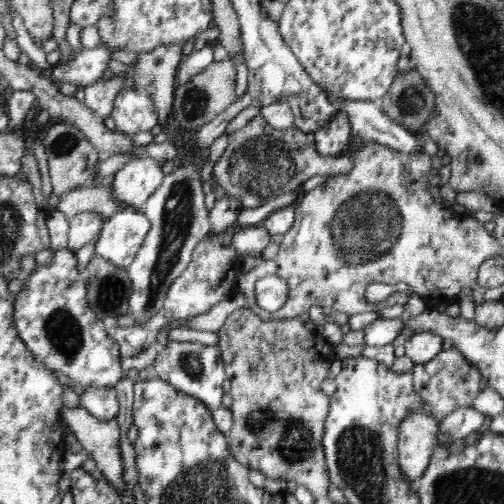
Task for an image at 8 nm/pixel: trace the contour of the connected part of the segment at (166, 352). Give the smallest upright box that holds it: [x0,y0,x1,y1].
[151,341,227,411]

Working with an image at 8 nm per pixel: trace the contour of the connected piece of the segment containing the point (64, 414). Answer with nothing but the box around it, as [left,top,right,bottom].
[60,404,125,497]

